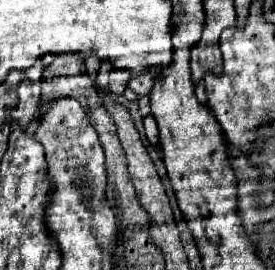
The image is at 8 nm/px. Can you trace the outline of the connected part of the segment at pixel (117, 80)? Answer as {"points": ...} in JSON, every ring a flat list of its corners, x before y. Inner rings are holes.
{"points":[[111,70,111,74,109,74,109,92,123,94,123,90,127,88,129,78,131,78,129,70]]}

